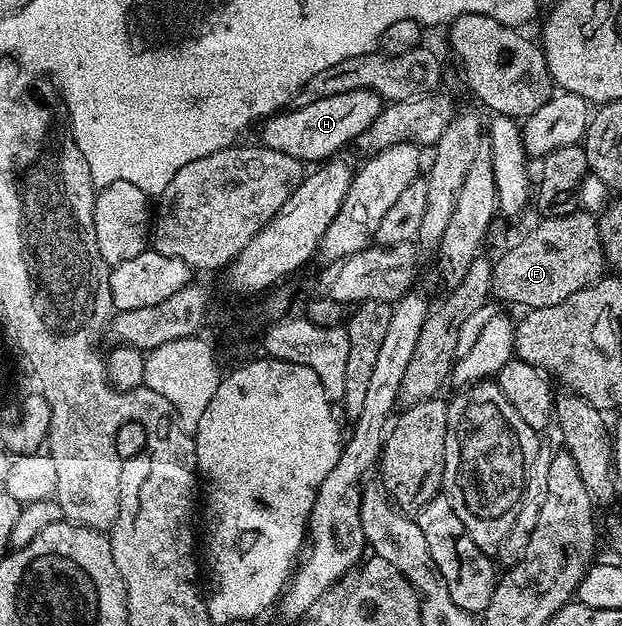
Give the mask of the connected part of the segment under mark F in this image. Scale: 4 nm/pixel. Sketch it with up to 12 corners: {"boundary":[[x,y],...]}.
{"boundary":[[551,214],[493,264],[491,294],[557,306],[604,275],[598,219]]}

